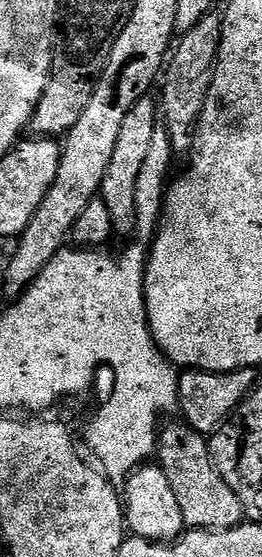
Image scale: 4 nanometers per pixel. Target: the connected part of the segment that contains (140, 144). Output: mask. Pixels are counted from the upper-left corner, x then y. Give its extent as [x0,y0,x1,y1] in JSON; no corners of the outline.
[101,96,161,234]

